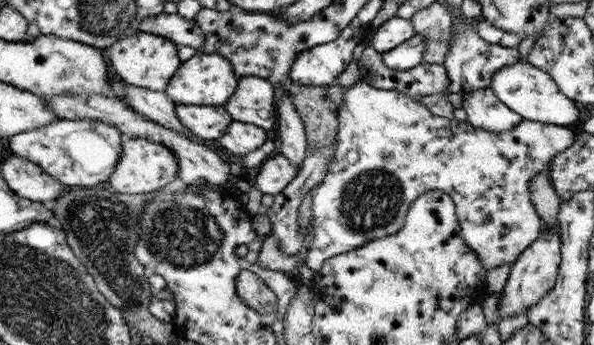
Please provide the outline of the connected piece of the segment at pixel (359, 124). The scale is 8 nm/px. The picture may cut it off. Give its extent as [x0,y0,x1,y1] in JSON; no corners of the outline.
[304,81,576,279]

